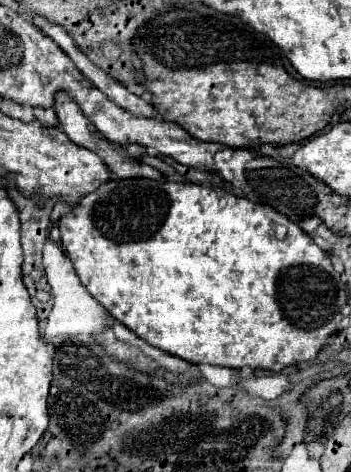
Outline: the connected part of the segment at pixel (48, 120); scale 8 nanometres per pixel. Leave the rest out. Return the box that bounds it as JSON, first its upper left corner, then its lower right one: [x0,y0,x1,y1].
[35,109,57,125]

